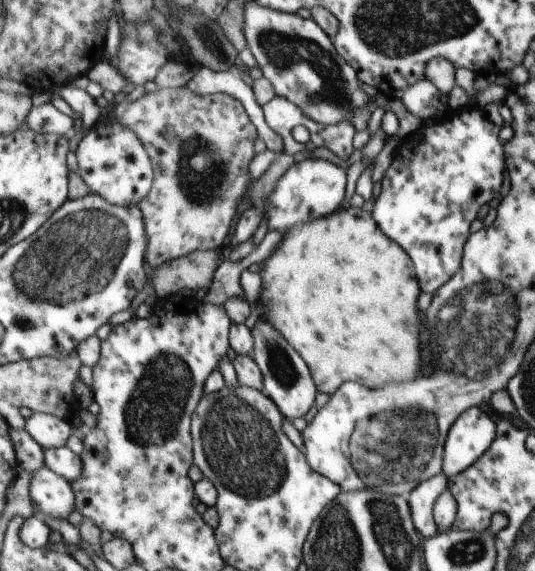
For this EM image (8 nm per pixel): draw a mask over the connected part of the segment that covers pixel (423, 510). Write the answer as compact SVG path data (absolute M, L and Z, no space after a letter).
M439 472L437 475L422 481L406 497L413 512L414 527L423 539L439 533L438 526L433 518L433 505L438 495L446 489L447 477Z

